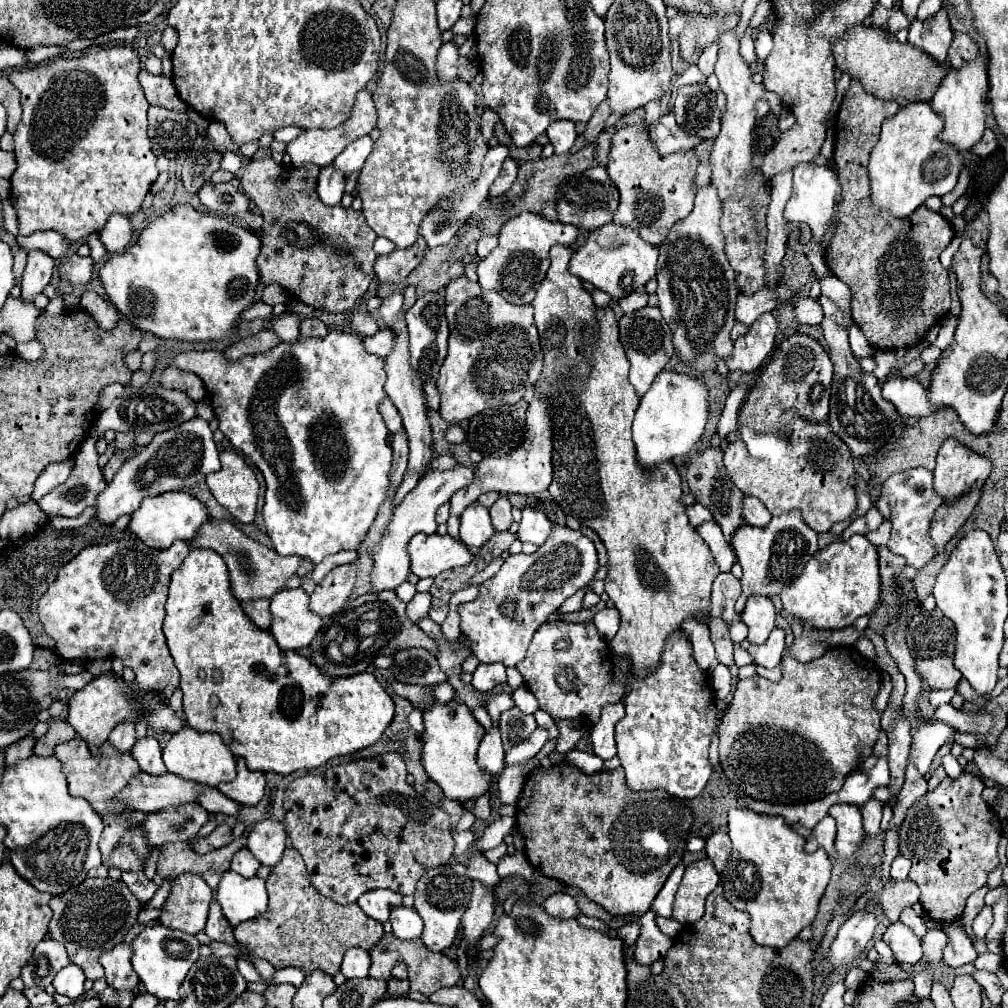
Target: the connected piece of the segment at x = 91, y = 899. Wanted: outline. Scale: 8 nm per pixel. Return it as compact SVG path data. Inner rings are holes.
M86 878L76 888L60 896L52 896L50 908L54 914L48 926L48 936L66 946L70 962L78 964L88 980L98 980L104 978L98 958L124 940L126 932L138 922L142 904L122 880Z

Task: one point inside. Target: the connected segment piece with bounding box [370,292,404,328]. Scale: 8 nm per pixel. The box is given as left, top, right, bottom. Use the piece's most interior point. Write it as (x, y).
(391, 305)

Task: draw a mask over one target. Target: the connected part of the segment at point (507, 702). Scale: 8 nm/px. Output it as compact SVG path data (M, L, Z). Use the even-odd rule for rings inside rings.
M502 693L494 695L486 705L488 714L491 717L493 723L499 725L499 720L502 712L512 708L514 702L509 694Z

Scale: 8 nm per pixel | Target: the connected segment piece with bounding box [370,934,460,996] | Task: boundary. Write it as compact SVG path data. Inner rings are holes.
M386 934L376 948L370 950L372 956L372 966L370 966L370 976L378 978L378 980L388 980L390 978L390 970L394 968L396 962L406 962L408 964L408 978L412 984L414 992L422 992L426 996L430 996L432 992L446 988L446 986L454 986L460 980L460 970L458 970L458 962L450 960L448 956L440 954L440 952L432 952L424 946L424 942L420 938L416 940L400 940L394 934Z

